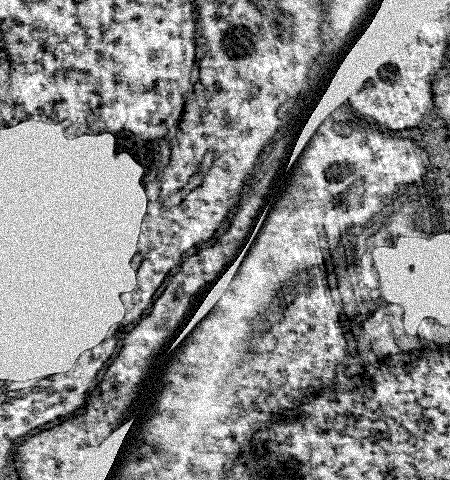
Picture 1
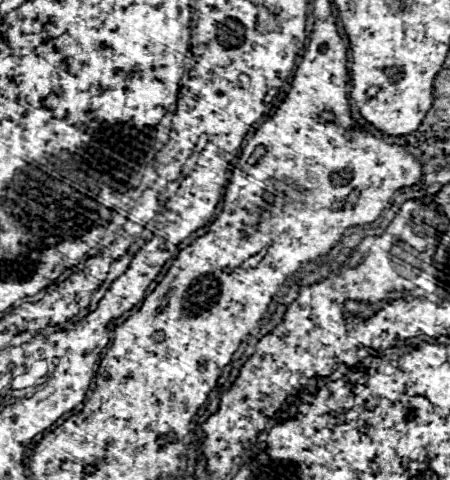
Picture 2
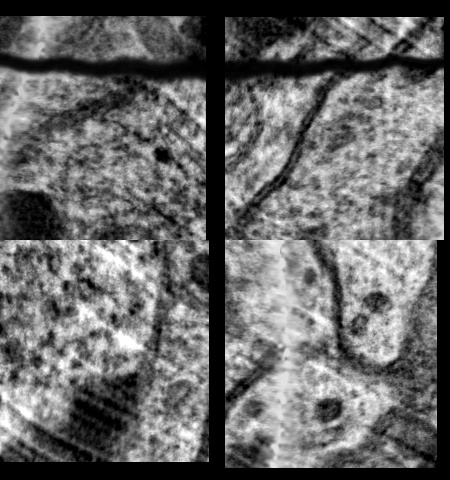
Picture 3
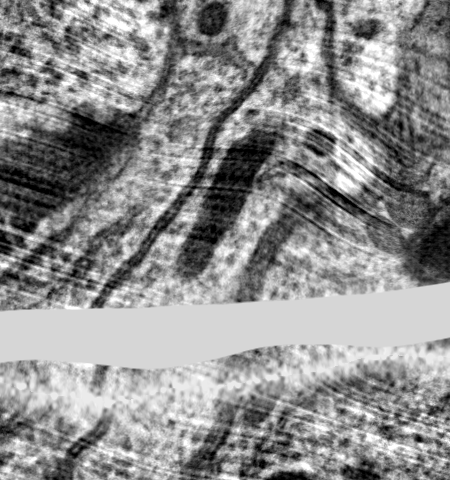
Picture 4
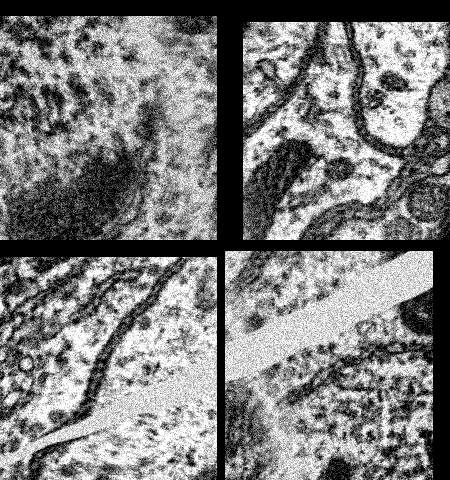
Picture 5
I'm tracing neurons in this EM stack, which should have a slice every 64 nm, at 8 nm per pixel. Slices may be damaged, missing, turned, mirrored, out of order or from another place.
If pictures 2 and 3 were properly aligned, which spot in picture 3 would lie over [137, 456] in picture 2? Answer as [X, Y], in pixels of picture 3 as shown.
[350, 224]

